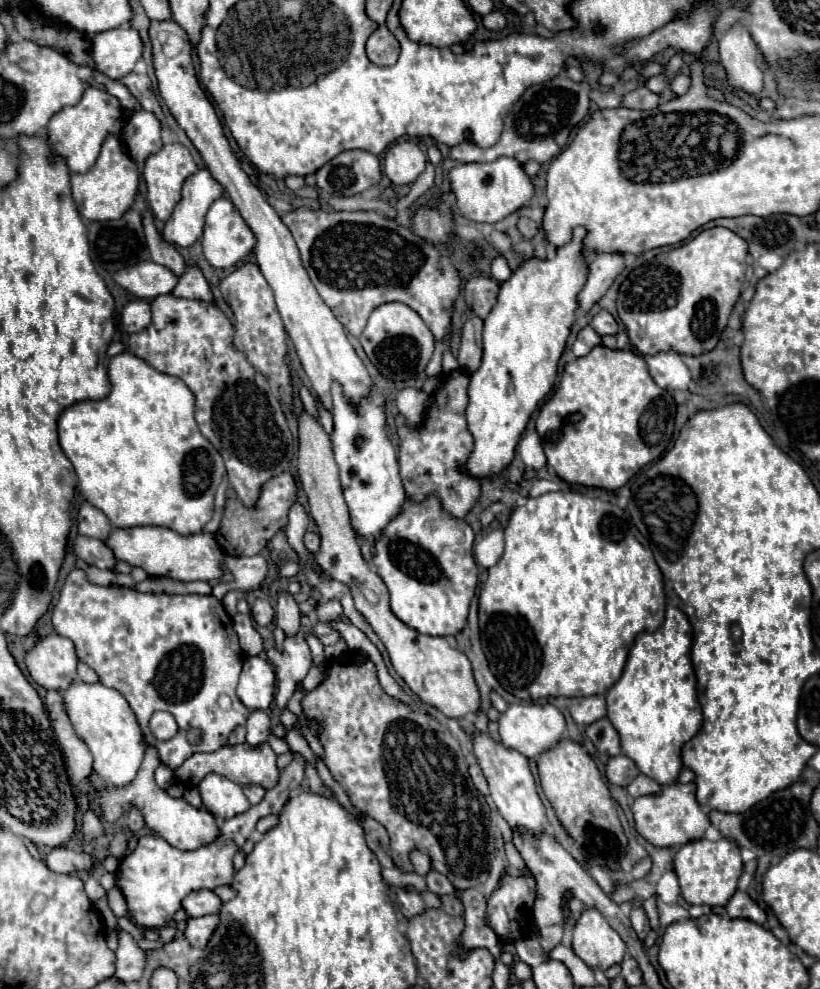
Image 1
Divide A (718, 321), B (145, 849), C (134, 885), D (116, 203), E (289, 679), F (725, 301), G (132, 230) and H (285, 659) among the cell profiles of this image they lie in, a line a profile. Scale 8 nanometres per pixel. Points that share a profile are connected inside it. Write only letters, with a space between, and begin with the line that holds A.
A F
B C
D
E H
G

